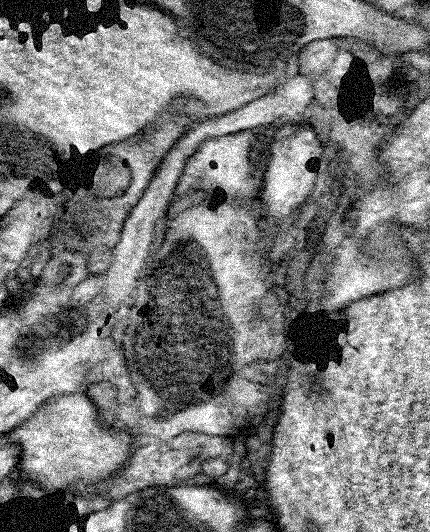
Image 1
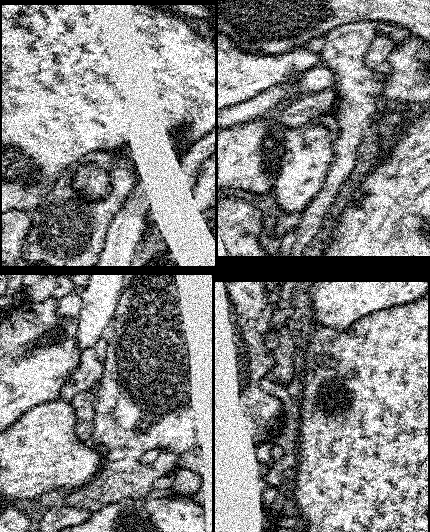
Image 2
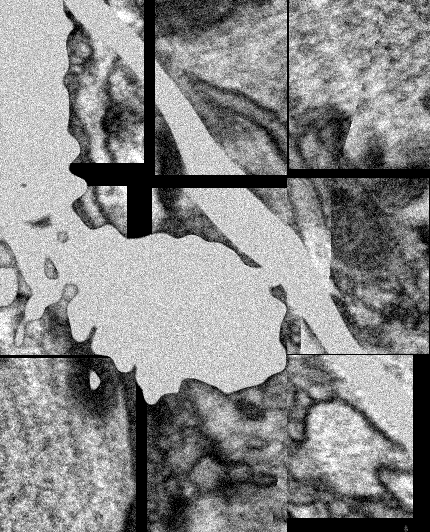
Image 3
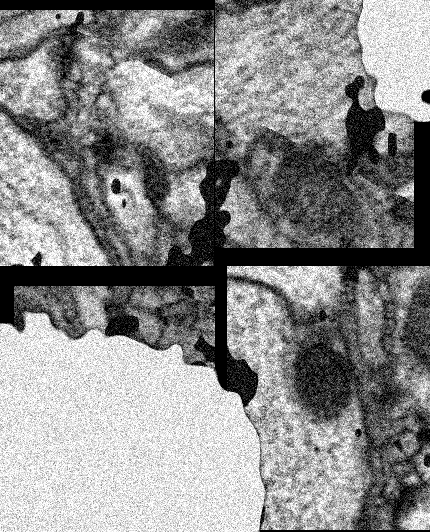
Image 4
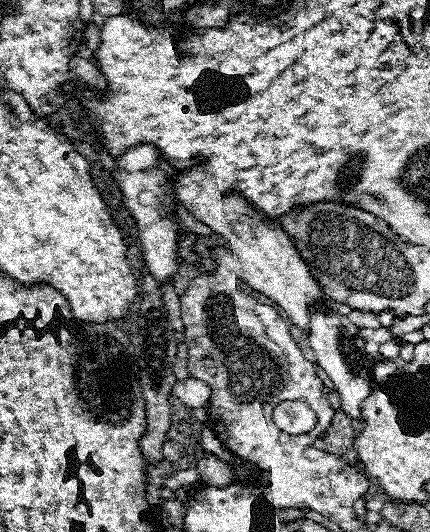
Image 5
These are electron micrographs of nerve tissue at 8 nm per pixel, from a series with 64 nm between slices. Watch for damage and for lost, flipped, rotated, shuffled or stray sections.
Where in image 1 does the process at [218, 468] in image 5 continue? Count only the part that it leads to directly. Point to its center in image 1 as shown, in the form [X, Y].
[215, 468]

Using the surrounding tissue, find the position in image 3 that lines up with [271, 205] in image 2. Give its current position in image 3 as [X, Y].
[167, 221]

